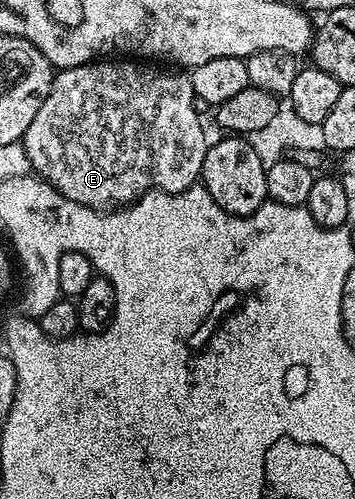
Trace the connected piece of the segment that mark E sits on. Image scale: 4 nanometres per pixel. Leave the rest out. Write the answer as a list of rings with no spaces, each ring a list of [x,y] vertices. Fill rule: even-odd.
[[[99,59],[91,61],[88,65],[77,65],[71,69],[57,70],[52,87],[48,91],[48,99],[44,99],[40,111],[36,111],[36,119],[32,119],[28,131],[20,142],[28,157],[31,170],[43,181],[48,182],[53,189],[60,191],[60,195],[72,199],[72,203],[76,203],[79,207],[92,207],[103,211],[128,206],[151,190],[160,193],[182,193],[189,189],[202,176],[202,164],[208,148],[202,130],[204,121],[202,117],[198,118],[199,106],[196,104],[189,72],[170,71],[174,73],[165,73],[162,69],[165,68],[155,67],[150,63],[139,63],[134,59]]]

